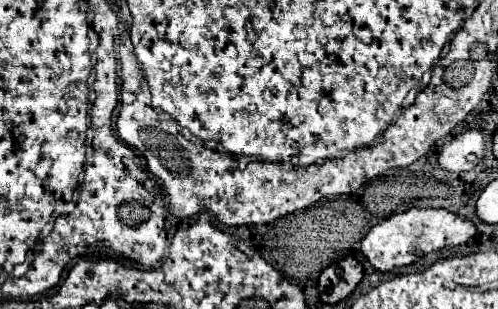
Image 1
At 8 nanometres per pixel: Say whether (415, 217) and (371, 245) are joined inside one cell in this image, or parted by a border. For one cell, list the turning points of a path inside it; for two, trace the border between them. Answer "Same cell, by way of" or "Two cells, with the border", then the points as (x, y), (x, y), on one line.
Same cell, by way of (384, 236)

